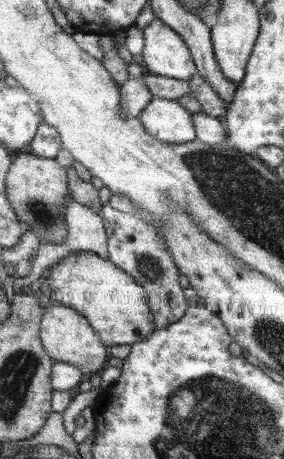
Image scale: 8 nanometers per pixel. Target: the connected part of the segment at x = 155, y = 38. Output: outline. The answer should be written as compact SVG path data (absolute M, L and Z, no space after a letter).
M155 17L154 21L143 29L145 48L143 49L142 65L150 74L162 75L181 81L188 81L196 75L196 65L192 59L192 53L184 39L172 29L172 26Z

